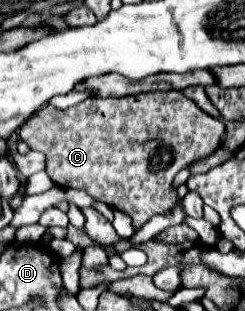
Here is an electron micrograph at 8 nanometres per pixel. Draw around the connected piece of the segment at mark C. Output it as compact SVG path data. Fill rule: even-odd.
M157 90L123 98L91 96L67 110L57 110L47 104L37 110L19 132L21 140L27 142L31 150L39 150L47 156L45 172L57 186L85 190L91 198L125 212L131 218L135 230L141 230L141 226L157 214L171 214L179 202L177 190L173 188L177 172L187 168L191 162L213 154L219 148L223 134L225 124L205 114L179 90Z

